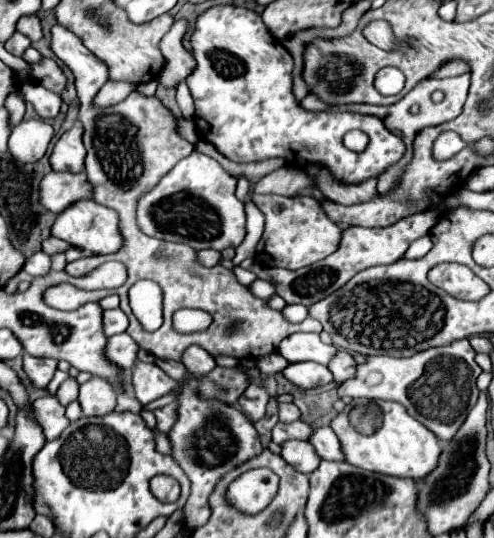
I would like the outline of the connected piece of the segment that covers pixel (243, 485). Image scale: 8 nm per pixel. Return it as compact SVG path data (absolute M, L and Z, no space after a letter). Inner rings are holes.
M271 469L247 471L227 487L225 497L239 513L257 515L277 495L277 483L279 477Z

